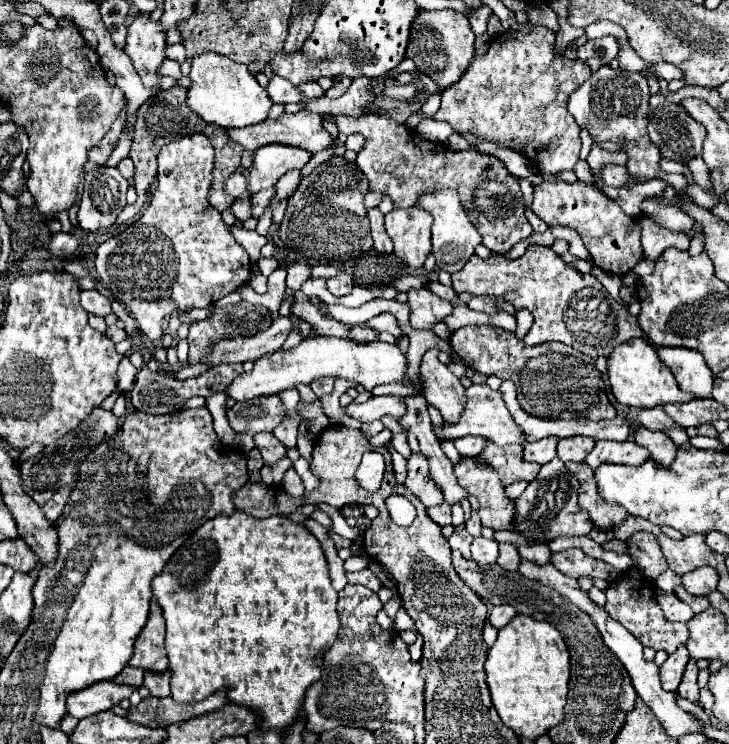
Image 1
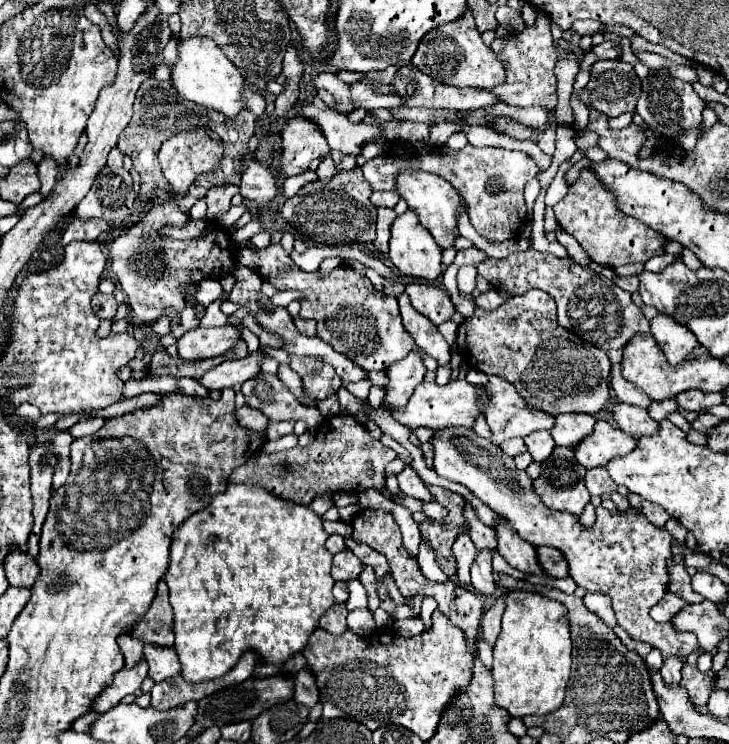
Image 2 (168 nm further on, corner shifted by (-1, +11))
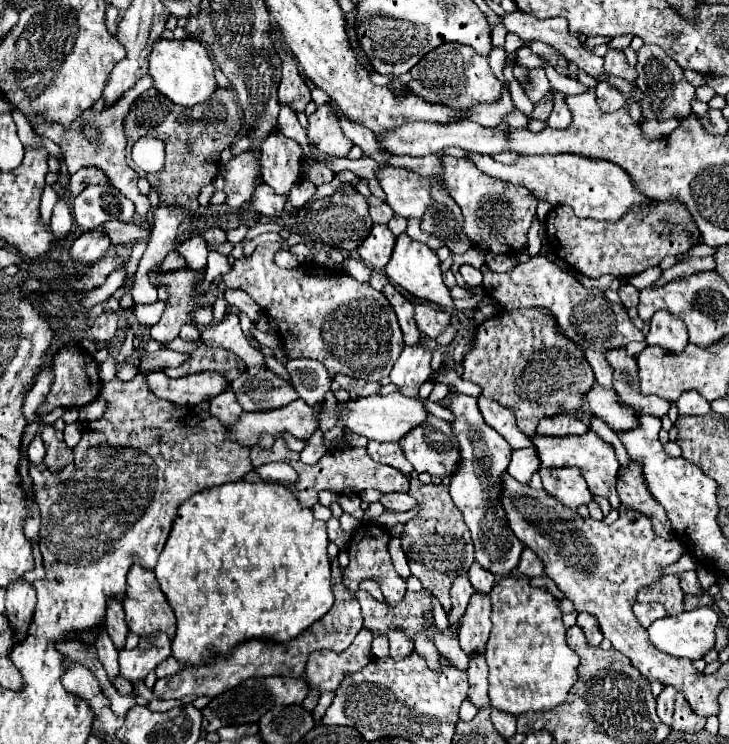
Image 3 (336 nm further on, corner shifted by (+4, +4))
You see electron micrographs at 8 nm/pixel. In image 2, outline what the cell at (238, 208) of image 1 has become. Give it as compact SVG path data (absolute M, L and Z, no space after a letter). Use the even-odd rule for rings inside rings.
M218 185L212 187L206 193L208 220L217 220L231 207L231 199L239 193L239 187L235 185Z

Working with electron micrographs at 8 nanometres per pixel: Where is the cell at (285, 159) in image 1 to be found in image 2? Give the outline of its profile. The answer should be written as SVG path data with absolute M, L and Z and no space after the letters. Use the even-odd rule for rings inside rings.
M302 115L290 119L284 125L280 137L284 145L280 169L286 177L306 171L312 165L312 161L316 161L318 157L326 157L330 153L330 145L322 135L320 127Z

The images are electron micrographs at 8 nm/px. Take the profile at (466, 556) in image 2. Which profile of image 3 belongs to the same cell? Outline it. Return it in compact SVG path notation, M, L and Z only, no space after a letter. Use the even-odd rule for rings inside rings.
M457 576L457 580L453 580L453 588L451 588L453 610L451 610L451 614L449 614L449 622L451 622L453 634L457 634L459 618L465 614L465 608L467 608L467 604L469 604L471 594L473 594L473 586L469 584L469 578L467 578L467 576Z

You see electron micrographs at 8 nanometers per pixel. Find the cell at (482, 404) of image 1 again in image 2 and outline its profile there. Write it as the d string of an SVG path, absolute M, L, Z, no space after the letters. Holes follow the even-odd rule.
M454 379L448 385L440 387L438 383L420 383L408 405L404 409L396 409L396 411L388 411L400 425L408 427L408 429L416 429L416 427L428 427L428 429L444 429L446 425L454 425L454 427L472 427L474 417L482 415L478 409L478 403L484 401L486 397L482 397L482 391L474 385L470 385L464 379Z

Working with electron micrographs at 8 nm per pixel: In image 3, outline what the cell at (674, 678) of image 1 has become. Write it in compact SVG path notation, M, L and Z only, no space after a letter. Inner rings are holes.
M665 686L663 692L657 696L657 716L661 718L663 724L671 726L673 724L673 702L675 702L675 688Z

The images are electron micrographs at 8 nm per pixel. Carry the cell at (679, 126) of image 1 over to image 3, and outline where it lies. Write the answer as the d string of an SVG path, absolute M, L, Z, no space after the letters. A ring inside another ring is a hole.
M643 46L637 52L637 88L641 90L643 98L639 102L641 110L643 110L643 118L645 120L669 120L669 118L687 118L693 114L691 110L691 102L693 102L693 94L695 88L685 80L683 76L683 68L679 68L659 46Z

